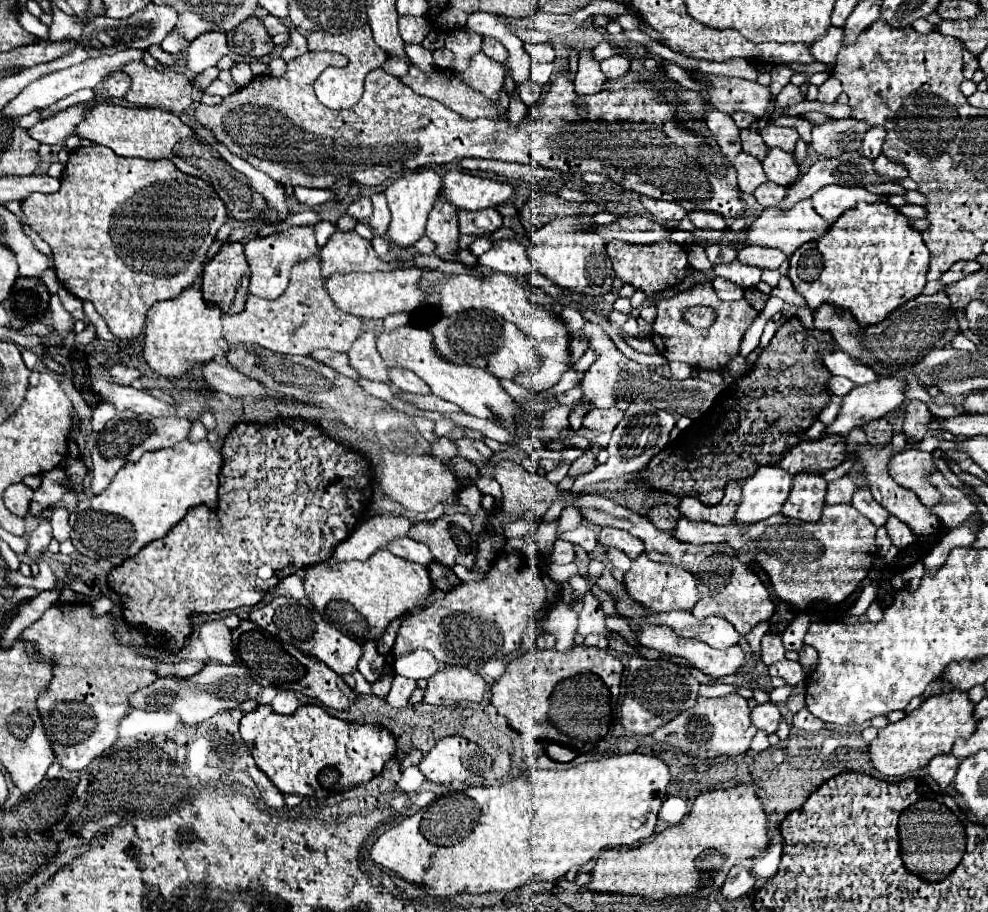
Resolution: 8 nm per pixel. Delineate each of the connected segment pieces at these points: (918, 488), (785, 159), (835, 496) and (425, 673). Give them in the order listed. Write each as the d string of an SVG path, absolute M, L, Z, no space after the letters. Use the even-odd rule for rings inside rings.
M910 449L891 459L889 475L897 481L897 485L911 489L921 499L923 505L933 509L935 495L939 495L939 491L935 491L935 487L927 487L927 483L923 483L923 475L927 475L927 471L931 471L931 467L935 467L931 453Z
M769 149L769 155L763 159L763 169L765 175L769 177L769 181L783 185L783 187L791 187L797 179L799 171L799 163L793 159L793 155L787 155L785 151Z
M841 477L827 487L827 505L839 505L839 503L851 503L853 493L857 491L857 485L849 477Z
M413 651L411 655L403 655L403 659L393 661L395 675L403 675L409 679L429 679L433 677L443 665L427 651Z

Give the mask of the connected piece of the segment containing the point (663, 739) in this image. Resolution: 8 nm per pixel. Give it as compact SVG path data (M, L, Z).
M725 695L721 699L705 699L699 697L697 705L679 713L673 721L653 733L653 739L659 743L667 743L673 749L697 757L697 759L715 759L721 755L735 757L745 755L749 751L751 739L757 729L751 723L751 709L741 695Z

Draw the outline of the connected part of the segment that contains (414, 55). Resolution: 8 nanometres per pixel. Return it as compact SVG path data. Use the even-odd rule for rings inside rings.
M405 44L405 51L407 51L409 59L413 59L419 69L423 69L425 75L431 75L431 71L437 69L433 63L433 53L429 49L418 44Z

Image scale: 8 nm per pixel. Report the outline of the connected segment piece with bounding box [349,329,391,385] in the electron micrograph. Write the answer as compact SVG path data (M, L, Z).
M367 329L351 347L349 351L349 365L361 375L367 377L371 381L383 381L387 385L391 385L389 375L387 375L387 367L383 363L383 359L377 353L375 347L375 333L371 329Z

